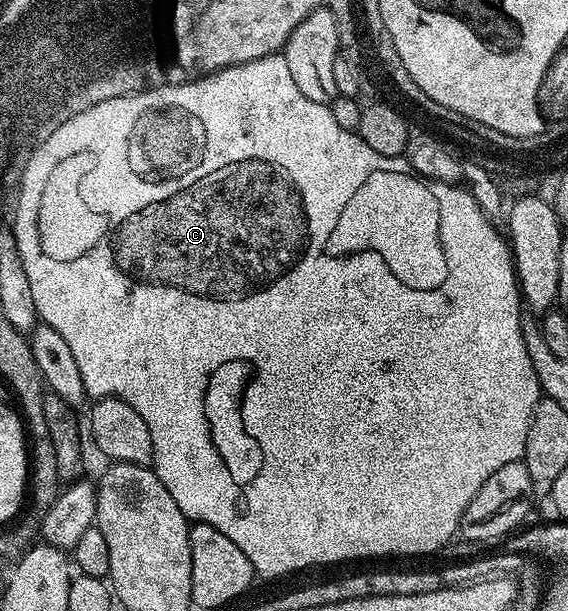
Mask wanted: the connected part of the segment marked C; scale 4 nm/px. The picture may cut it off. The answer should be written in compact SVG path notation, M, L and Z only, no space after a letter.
M278 52L278 53L276 53L276 54L268 54L268 55L267 55L267 56L263 56L263 57L262 57L262 58L260 58L260 59L259 59L259 60L251 60L251 61L250 61L250 62L244 62L244 63L243 63L243 64L239 64L239 65L238 65L238 66L228 66L228 67L227 67L227 68L223 68L223 69L222 69L222 70L218 70L218 71L217 71L217 73L215 73L215 74L207 74L207 75L205 75L205 77L203 77L203 78L194 78L194 79L193 79L193 81L192 81L192 82L182 82L182 81L180 81L180 80L177 80L177 81L174 81L174 82L175 82L175 84L174 84L174 86L157 86L157 87L155 87L155 88L154 88L154 90L152 90L152 88L146 88L146 89L143 89L143 90L141 90L141 91L139 91L139 92L138 92L138 93L137 93L137 94L129 94L129 95L123 95L123 96L119 96L119 97L118 97L118 98L117 98L117 99L109 99L109 100L103 100L103 102L102 102L102 103L99 103L99 104L95 104L95 106L94 106L94 107L91 107L91 108L87 108L87 110L86 110L86 111L85 111L85 112L80 112L80 114L79 114L79 115L75 115L75 116L71 116L71 118L70 118L70 119L68 119L68 120L67 120L67 121L66 121L66 122L65 122L65 123L63 123L63 124L62 124L62 126L61 126L61 127L59 127L59 128L56 128L56 130L55 130L55 132L53 132L53 133L52 133L52 134L51 134L51 136L49 136L49 137L48 137L48 138L47 138L47 140L44 140L44 142L43 142L43 143L41 143L41 144L39 144L39 146L38 146L38 148L37 148L37 150L36 150L36 151L34 151L34 153L33 153L33 156L32 156L32 161L31 161L31 164L30 164L30 165L29 165L29 166L28 166L28 167L26 167L26 169L25 169L25 176L24 176L24 181L23 181L23 188L21 188L21 189L19 189L19 190L18 190L18 196L20 196L20 198L21 198L21 200L20 200L20 203L19 203L19 210L18 210L18 212L17 212L17 215L18 215L18 216L19 216L19 228L18 228L18 229L17 229L17 230L16 230L16 240L17 240L17 251L18 251L18 252L19 252L19 256L20 256L20 257L21 257L21 259L22 259L22 260L23 260L23 272L27 272L27 280L31 280L31 286L35 286L35 288L37 288L37 298L53 298L53 322L85 322L85 332L83 332L83 334L79 334L79 336L75 336L75 338L69 338L69 330L60 330L60 332L59 332L59 336L63 336L63 340L67 340L67 345L69 345L69 347L71 347L71 352L72 352L72 353L73 353L73 355L75 355L75 364L79 364L79 373L80 373L80 375L82 375L82 376L83 376L83 384L84 384L84 385L85 385L85 392L86 392L86 395L88 395L88 397L89 397L89 398L90 398L90 399L93 399L93 400L96 400L96 399L98 399L98 398L118 398L118 399L119 399L119 400L123 400L123 401L124 401L124 402L126 402L126 403L127 403L127 404L131 404L131 408L135 408L135 412L139 412L139 416L143 416L143 424L147 424L147 432L151 432L151 444L152 444L152 445L153 445L153 461L152 461L152 463L151 463L151 469L153 469L153 471L155 471L155 472L156 472L156 473L157 473L157 475L158 475L158 476L159 476L159 480L160 480L160 481L161 481L161 483L162 483L162 484L163 484L163 488L167 488L167 492L171 492L171 500L175 500L175 504L176 504L176 505L177 505L177 507L178 507L178 508L179 508L179 512L183 512L183 516L184 516L184 517L185 517L185 518L187 518L187 519L189 519L189 521L190 521L190 523L195 523L195 522L202 522L202 523L203 523L203 524L211 524L211 528L219 528L219 532L223 532L223 536L227 536L227 540L231 540L231 541L232 541L232 542L233 542L233 543L234 543L234 544L236 544L236 545L237 545L237 547L239 547L239 548L240 548L240 550L242 550L242 552L243 552L243 556L247 556L247 560L251 560L251 564L252 564L252 565L253 565L253 572L254 572L254 575L257 575L257 576L260 576L260 577L261 577L261 574L262 574L262 576L263 576L263 577L265 577L265 578L281 578L281 577L283 577L283 576L284 576L284 574L293 574L293 573L295 573L295 572L296 572L296 570L305 570L305 569L307 569L307 568L308 568L308 566L325 566L325 565L327 565L327 564L328 564L328 562L345 562L345 561L347 561L347 560L348 560L348 558L381 558L381 557L383 557L383 556L384 556L384 554L433 554L433 553L435 553L435 552L436 552L436 550L437 550L437 549L439 549L439 548L440 548L440 546L445 546L445 545L447 545L447 544L448 544L448 542L449 542L449 541L451 541L451 540L452 540L452 538L453 538L453 534L454 534L454 538L455 538L455 535L456 535L456 534L457 534L457 533L458 533L458 530L459 530L459 527L460 527L460 525L461 525L461 517L462 517L462 516L463 516L463 512L467 512L467 504L471 504L471 500L475 500L475 492L479 492L479 488L483 488L483 483L484 483L484 482L485 482L485 481L487 481L487 476L491 476L491 472L499 472L499 468L503 468L503 464L511 464L511 463L512 463L512 462L519 462L519 461L522 461L522 459L524 459L524 456L525 456L525 449L526 449L526 448L527 448L527 432L528 432L528 431L529 431L529 425L530 425L530 424L531 424L531 420L532 420L532 419L533 419L533 413L534 413L534 412L535 412L535 408L536 408L536 407L537 407L537 403L538 403L538 402L540 402L540 401L541 401L541 399L542 399L542 397L543 397L543 393L542 393L542 390L541 390L541 386L540 386L540 382L539 382L539 380L538 380L538 379L537 379L537 376L536 376L536 374L535 374L535 368L533 368L533 367L532 367L532 362L531 362L531 359L530 359L530 357L529 357L529 356L527 356L527 349L526 349L526 345L525 345L525 344L524 344L524 340L523 340L523 332L521 332L521 331L520 331L520 322L521 322L521 318L522 318L522 315L523 315L523 299L522 299L522 296L521 296L521 287L520 287L520 285L519 285L519 283L518 283L518 280L517 280L517 272L516 272L516 270L514 270L514 269L513 269L513 252L512 252L512 250L510 250L510 249L509 249L509 244L508 244L508 241L507 241L507 238L506 238L506 235L505 235L505 234L504 234L504 233L502 233L502 231L501 231L501 234L500 234L500 232L499 232L499 231L497 231L497 230L496 230L496 228L497 228L497 226L496 226L496 225L495 225L495 222L494 222L494 221L493 221L493 220L492 220L492 219L490 219L490 218L489 218L489 217L487 217L487 215L485 215L485 214L484 214L484 213L483 213L483 212L482 212L482 210L481 210L481 208L480 208L480 206L479 206L479 204L478 204L478 203L477 203L477 202L476 202L476 201L475 201L475 200L474 200L474 198L473 198L473 197L472 197L472 195L471 195L471 194L470 194L470 191L469 191L469 190L468 190L468 189L465 189L465 188L462 188L462 187L461 187L461 186L460 186L460 185L457 185L457 184L450 184L450 183L447 183L447 182L431 182L431 181L429 181L429 179L427 179L427 178L423 178L423 177L420 177L420 176L419 176L419 264L403 264L403 266L417 266L417 268L421 268L421 270L435 270L435 272L413 272L413 270L403 270L403 274L387 274L387 250L373 250L373 276L357 276L357 186L365 186L365 184L371 184L371 186L373 186L373 184L379 184L379 186L381 186L381 176L408 176L408 175L409 175L409 173L410 173L410 171L409 171L409 170L408 170L408 169L405 169L405 168L391 168L391 162L390 162L390 159L388 159L388 158L384 158L384 156L383 156L383 155L382 155L382 154L380 154L380 153L379 153L379 152L375 152L375 148L371 148L371 144L367 144L367 143L366 143L366 142L365 142L365 141L363 141L363 139L362 139L362 138L361 138L361 136L360 136L360 134L358 134L358 133L357 133L357 131L356 131L356 130L348 130L348 129L347 129L347 128L343 128L343 127L342 127L342 125L340 125L340 124L339 124L339 123L338 123L338 121L336 121L336 120L335 120L335 116L334 116L334 115L333 115L333 112L332 112L332 109L330 109L330 107L329 107L329 106L328 106L328 105L326 105L326 103L323 103L323 102L316 102L316 101L315 101L315 100L307 100L307 96L303 96L303 92L299 92L299 87L298 87L298 86L296 86L296 84L295 84L295 80L291 80L291 68L287 68L287 60L286 60L286 59L285 59L285 55L284 55L284 53L281 53L281 52Z

